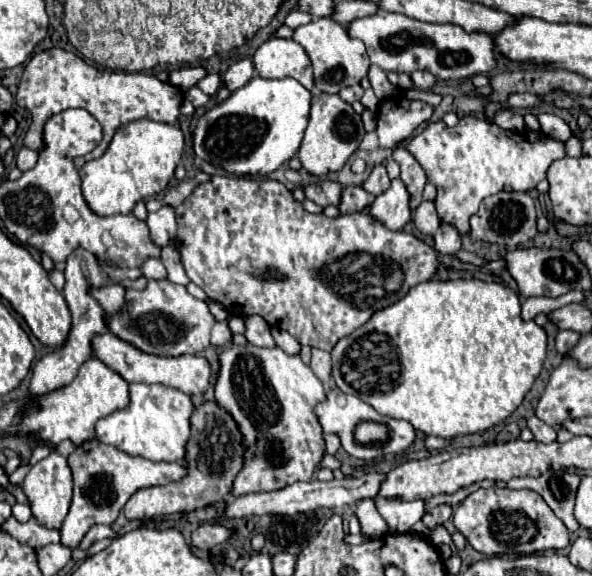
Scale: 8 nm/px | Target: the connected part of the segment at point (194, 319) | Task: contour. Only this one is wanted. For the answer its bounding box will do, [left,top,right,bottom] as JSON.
[107,280,215,356]

